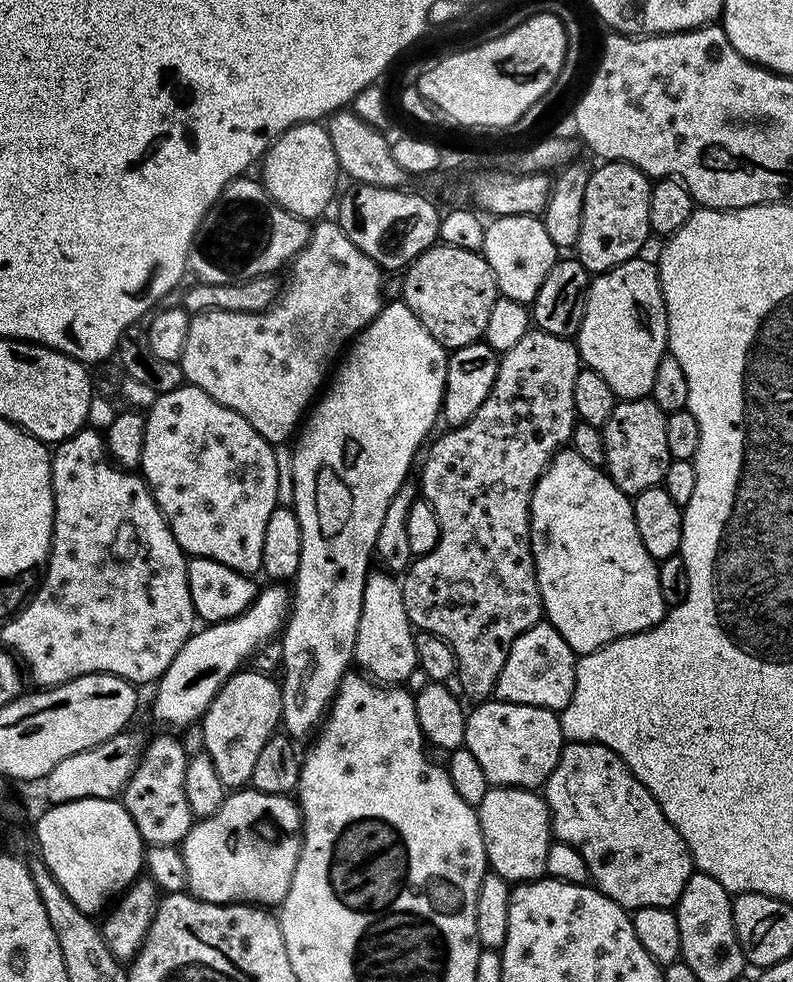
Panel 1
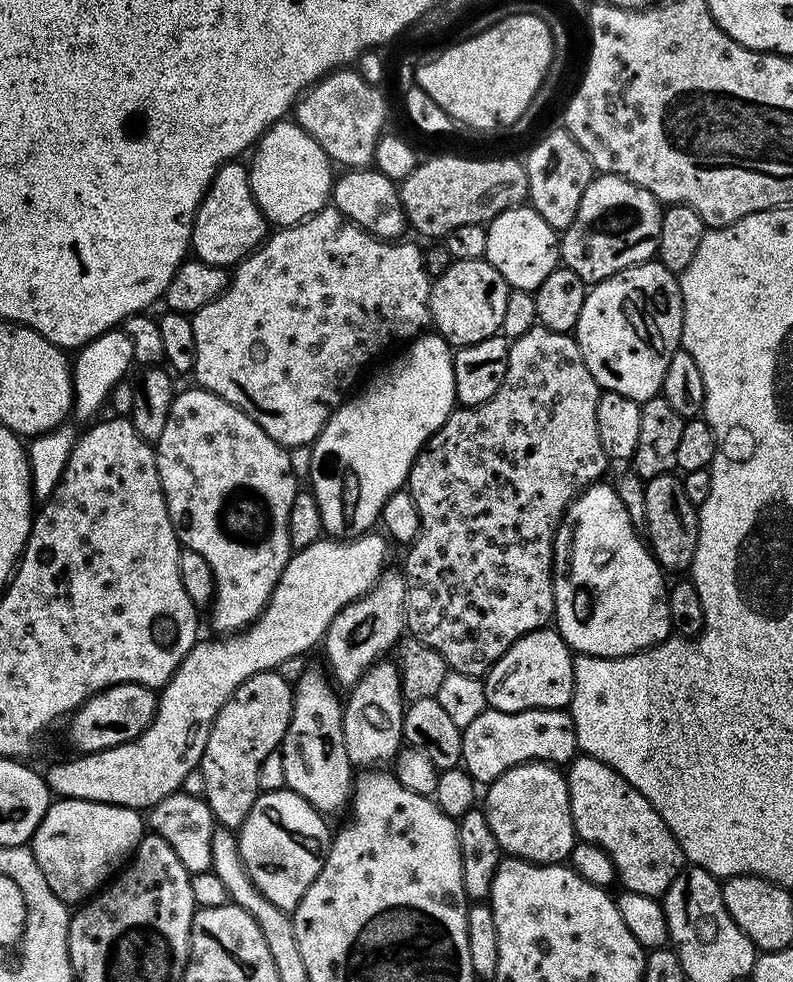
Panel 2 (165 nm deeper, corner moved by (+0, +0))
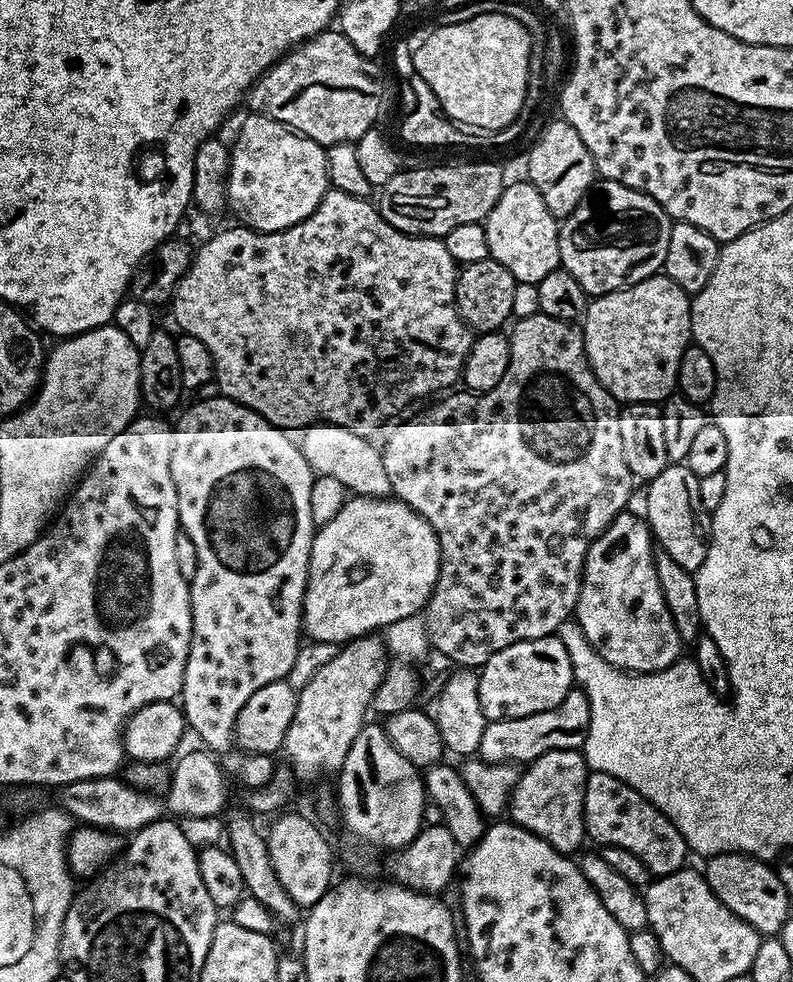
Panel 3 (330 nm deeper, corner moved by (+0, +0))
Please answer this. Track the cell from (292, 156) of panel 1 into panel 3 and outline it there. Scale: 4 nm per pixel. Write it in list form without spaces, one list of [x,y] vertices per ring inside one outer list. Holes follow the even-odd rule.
[[[248,114],[240,133],[236,136],[236,145],[230,148],[232,165],[228,171],[226,200],[234,211],[240,212],[239,223],[253,228],[256,232],[281,232],[298,222],[302,222],[322,202],[328,191],[328,154],[325,145],[314,142],[308,136],[293,132],[277,120],[268,116]]]

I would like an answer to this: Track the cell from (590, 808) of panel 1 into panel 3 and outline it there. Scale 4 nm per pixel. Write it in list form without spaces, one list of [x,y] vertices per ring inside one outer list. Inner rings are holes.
[[[589,771],[586,782],[586,798],[584,799],[584,830],[589,841],[597,840],[597,845],[622,846],[622,850],[630,850],[637,858],[642,858],[642,862],[648,868],[653,877],[668,876],[671,872],[676,872],[685,867],[687,856],[690,856],[688,843],[678,834],[678,830],[655,806],[638,790],[634,790],[626,782],[614,778],[610,774]]]

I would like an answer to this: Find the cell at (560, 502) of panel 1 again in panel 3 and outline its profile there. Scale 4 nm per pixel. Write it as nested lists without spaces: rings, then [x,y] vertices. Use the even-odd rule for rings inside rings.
[[[625,510],[593,541],[584,559],[584,581],[574,619],[593,650],[626,672],[657,672],[682,656],[680,635],[666,610],[662,586],[658,586],[653,551],[647,519]]]

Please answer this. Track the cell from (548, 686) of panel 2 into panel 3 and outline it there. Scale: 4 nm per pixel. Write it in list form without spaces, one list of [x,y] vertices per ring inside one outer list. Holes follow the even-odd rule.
[[[553,634],[537,640],[523,640],[506,650],[498,650],[479,669],[478,694],[482,714],[487,721],[522,718],[558,706],[574,687],[570,654],[562,646],[559,635]]]

